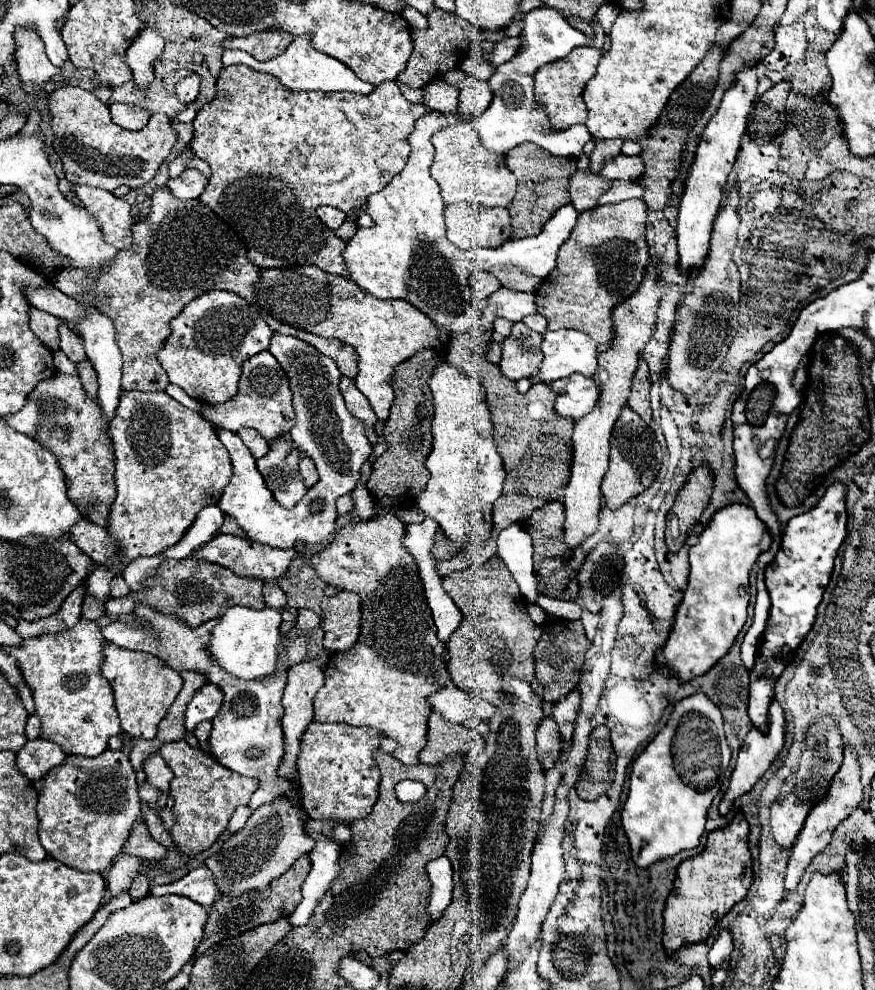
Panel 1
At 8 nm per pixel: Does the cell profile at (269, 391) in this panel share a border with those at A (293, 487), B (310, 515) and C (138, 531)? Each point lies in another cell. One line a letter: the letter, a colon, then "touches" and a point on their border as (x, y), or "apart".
A: touches (277, 438)
B: touches (289, 386)
C: touches (207, 421)

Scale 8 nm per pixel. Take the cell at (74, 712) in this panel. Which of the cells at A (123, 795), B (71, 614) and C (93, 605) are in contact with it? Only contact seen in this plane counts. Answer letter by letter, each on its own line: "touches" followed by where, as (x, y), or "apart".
A: touches (87, 755)
B: touches (53, 634)
C: touches (88, 619)

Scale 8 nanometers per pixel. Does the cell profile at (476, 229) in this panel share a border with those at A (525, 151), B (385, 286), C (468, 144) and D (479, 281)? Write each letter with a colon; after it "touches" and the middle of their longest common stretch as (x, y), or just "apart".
A: touches (510, 223)
B: touches (463, 249)
C: touches (477, 203)
D: apart

